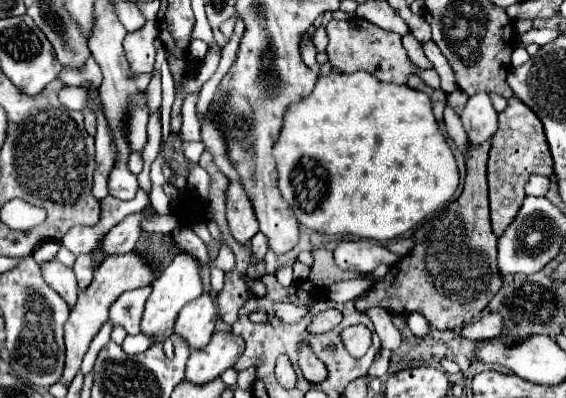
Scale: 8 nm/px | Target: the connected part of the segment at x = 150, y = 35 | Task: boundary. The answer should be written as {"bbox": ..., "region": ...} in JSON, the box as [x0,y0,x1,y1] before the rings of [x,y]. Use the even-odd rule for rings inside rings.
{"bbox":[123,20,157,72],"region":[[[147,20],[143,28],[129,32],[123,40],[125,56],[133,68],[133,72],[151,72],[155,62],[155,38],[157,28],[155,20]]]}

